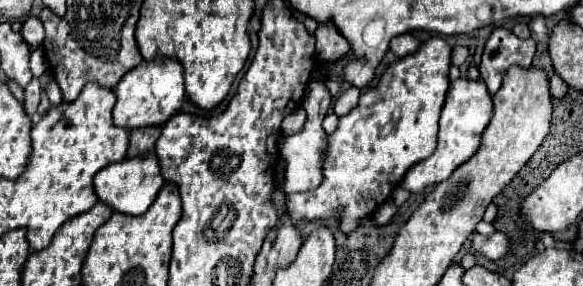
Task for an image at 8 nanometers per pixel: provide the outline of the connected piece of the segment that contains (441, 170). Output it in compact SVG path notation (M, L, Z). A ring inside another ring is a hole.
M472 79L452 81L448 95L446 95L444 109L442 109L442 117L440 117L438 147L428 159L410 167L410 171L406 173L400 187L408 189L412 193L424 191L430 185L444 181L456 167L466 163L470 159L470 155L474 155L480 149L480 139L482 139L486 125L492 119L492 111L494 111L494 103L492 103L492 95L488 93L486 83L482 83L480 79L478 81L472 81Z

